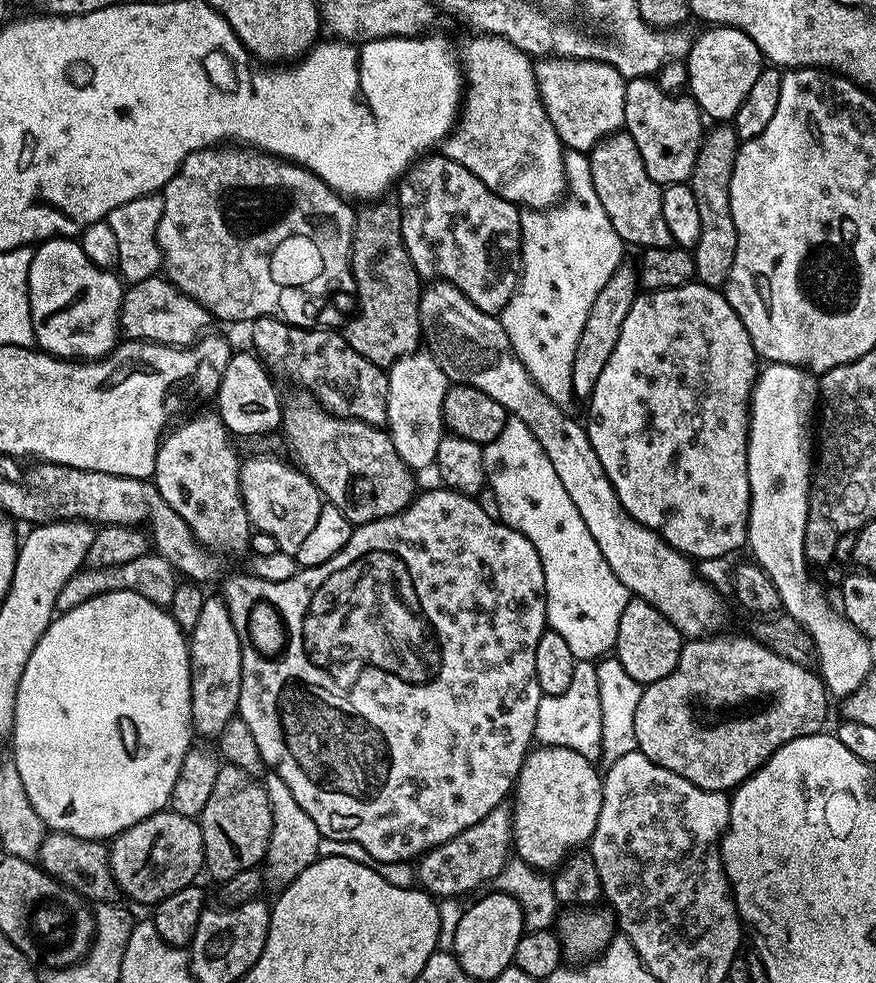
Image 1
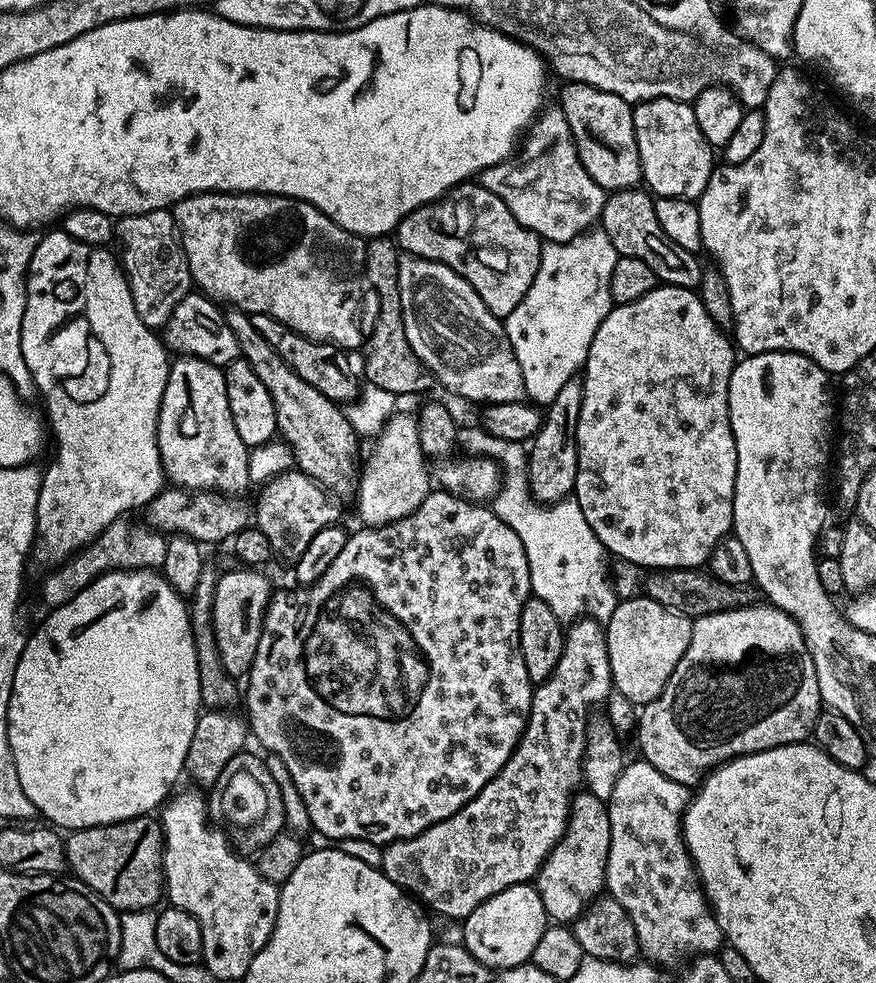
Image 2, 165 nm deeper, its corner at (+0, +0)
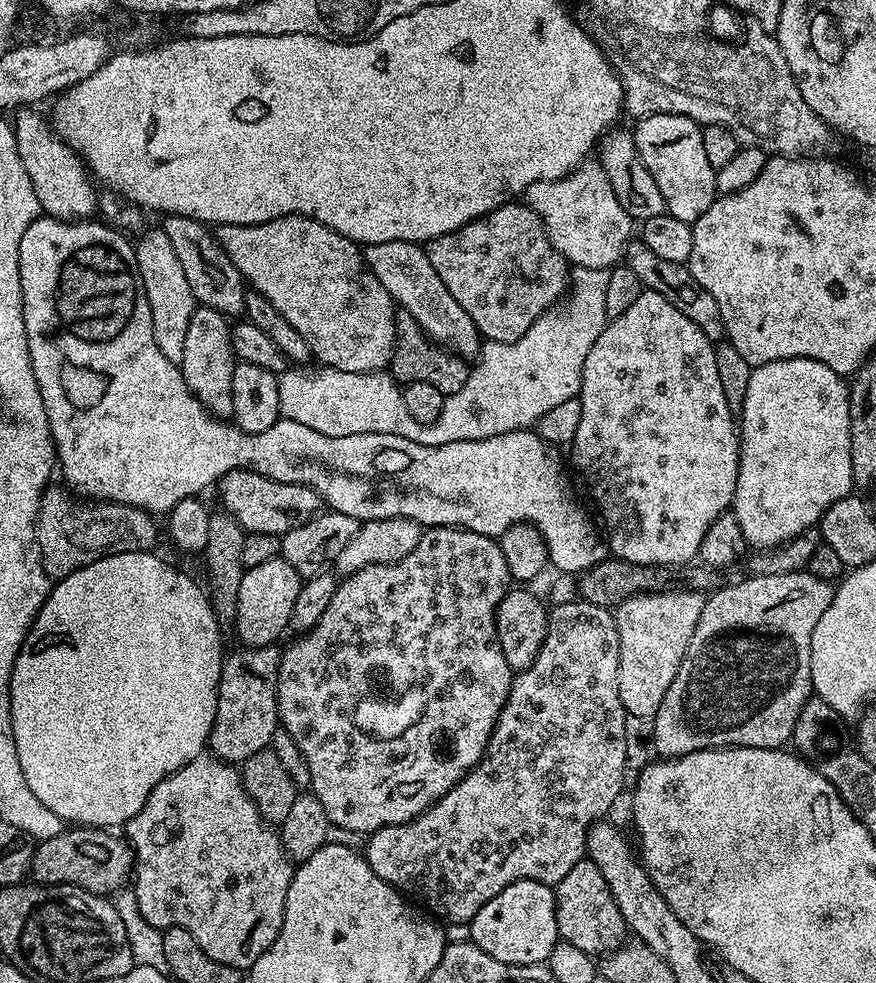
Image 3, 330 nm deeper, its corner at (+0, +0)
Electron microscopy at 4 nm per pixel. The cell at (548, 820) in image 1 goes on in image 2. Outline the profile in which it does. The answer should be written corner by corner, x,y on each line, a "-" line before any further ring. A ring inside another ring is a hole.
577,791
568,809
568,828
534,877
534,887
542,898
542,906
546,906
549,921
567,925
578,919
601,895
605,887
604,871
609,850
610,818
605,801
599,800
590,791

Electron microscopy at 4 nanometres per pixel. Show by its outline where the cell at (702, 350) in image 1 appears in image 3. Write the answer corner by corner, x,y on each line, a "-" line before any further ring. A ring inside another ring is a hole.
642,290
638,294
638,298
631,304
625,312
611,317
608,324
602,330
602,334
598,334
598,342
594,342
594,346
590,346
590,354
586,354
586,362
582,366
582,382
580,383
579,402
582,406
582,418
578,422
578,430
574,433
570,445
572,451
572,460
570,456
570,464
576,467
578,475
584,479
584,484
588,487
588,492
592,495
592,500
596,503
596,508
600,511
600,516
604,519
604,528
608,531
606,534
607,551
611,553
617,560
625,560
631,564
655,564
657,566
684,566
689,562
695,561
700,555
700,547
702,546
702,538
706,538
706,530
710,530
710,526
716,518
733,507
736,499
736,483
738,482
738,474
740,473
740,434
738,431
737,421
734,419
734,413
730,410
730,406
726,402
726,393
722,391
722,382
718,378
718,362
716,361
716,349
713,341
706,338
706,334
702,334
702,330
698,330
698,326
694,326
694,322
690,322
690,318
686,318
686,314
682,314
682,310
678,310
678,306
674,306
666,298
662,298
662,294

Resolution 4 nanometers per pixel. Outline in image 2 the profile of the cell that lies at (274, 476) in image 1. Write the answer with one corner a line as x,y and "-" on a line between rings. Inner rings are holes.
293,470
278,474
259,489
260,497
254,500
254,524
266,534
273,553
288,562
294,562
306,554
306,546
314,534
328,524
337,523
336,508
331,504
329,493
311,480
306,473

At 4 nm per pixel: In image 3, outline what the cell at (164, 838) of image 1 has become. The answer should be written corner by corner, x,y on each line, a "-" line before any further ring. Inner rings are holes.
72,826
57,834
54,838
39,841
32,850
31,879
38,884
69,884
103,897
121,891
127,885
124,883
127,880
129,883
130,877
133,875
134,857
132,855
132,845
123,835
115,836
116,834
115,831
107,828

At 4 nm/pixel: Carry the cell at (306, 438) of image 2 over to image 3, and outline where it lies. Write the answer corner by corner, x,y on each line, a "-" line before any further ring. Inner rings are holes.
165,215
163,220
164,233
170,238
170,246
174,246
174,254
178,254
178,262
182,262
190,294
196,299
197,305
218,310
229,318
243,317
246,281
234,262
230,262
226,250
222,250
222,246
216,241
213,229
185,216

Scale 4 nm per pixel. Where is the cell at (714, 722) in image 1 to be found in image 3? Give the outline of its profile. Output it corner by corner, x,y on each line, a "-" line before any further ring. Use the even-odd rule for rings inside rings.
784,572
769,576
749,575
749,580
740,580
737,584
717,587
704,601
702,618
698,618
698,626
694,626
694,638
690,638
690,646
684,655
678,674
674,674
674,682
670,682
670,690
666,690
666,698
662,698
662,706
658,706
651,721
652,740
656,743
656,756
660,758
679,758
686,754
694,754
711,748
778,748
783,749
792,739
794,724
798,722
798,714
802,714
802,706
813,695
810,678
810,638
814,634
814,626
818,626
818,618
826,614
832,605
833,585
827,580
814,578
810,573

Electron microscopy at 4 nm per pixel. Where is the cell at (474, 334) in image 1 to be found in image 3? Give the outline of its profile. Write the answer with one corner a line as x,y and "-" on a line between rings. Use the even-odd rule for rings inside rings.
395,240
381,244
366,244
362,248
364,262
382,282
393,301
426,333
430,340
451,355
472,358
480,351
482,337
474,318
458,306
458,298
446,290
446,282
438,278
438,270
430,266
427,251
411,240

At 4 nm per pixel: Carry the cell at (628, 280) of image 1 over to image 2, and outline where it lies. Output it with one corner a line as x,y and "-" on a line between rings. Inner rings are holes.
573,378
558,390
558,395
547,404
543,413
540,429
530,441
528,457
528,488
532,497
542,504
553,504
571,497
576,487
578,474
578,414
582,414
583,383

